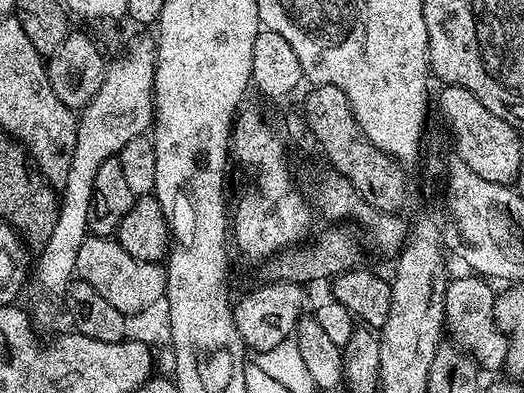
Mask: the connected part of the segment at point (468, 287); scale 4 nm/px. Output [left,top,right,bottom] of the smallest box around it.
[444,274,508,373]

